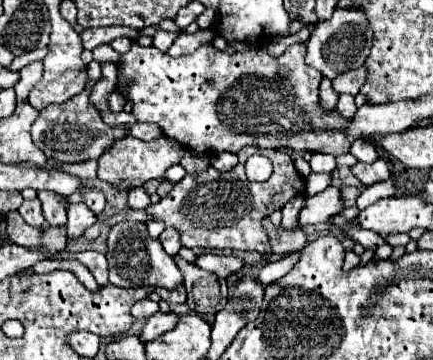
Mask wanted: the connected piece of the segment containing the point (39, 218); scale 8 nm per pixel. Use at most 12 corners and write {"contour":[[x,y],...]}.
{"contour":[[24,200],[18,212],[30,226],[42,228],[40,200]]}

